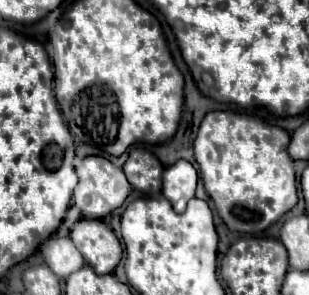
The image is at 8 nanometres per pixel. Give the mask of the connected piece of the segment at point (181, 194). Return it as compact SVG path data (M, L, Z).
M178 160L176 164L172 164L164 170L164 174L162 174L162 194L170 200L172 208L178 214L182 214L188 200L194 198L196 180L198 180L198 172L186 160Z

